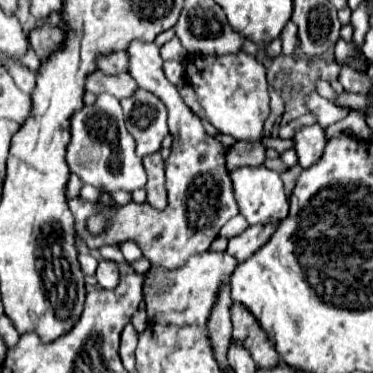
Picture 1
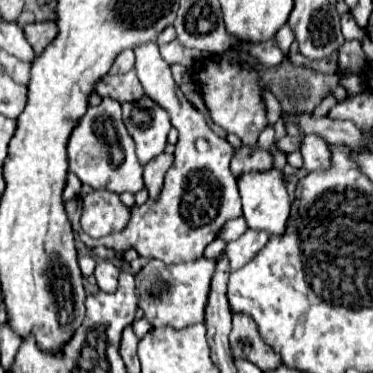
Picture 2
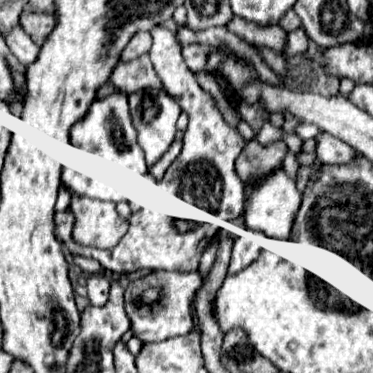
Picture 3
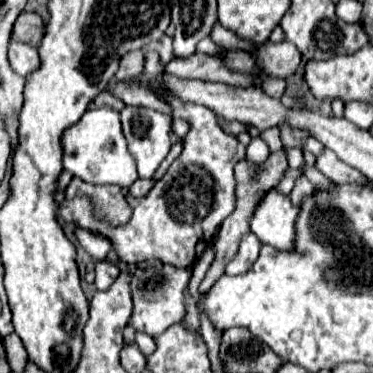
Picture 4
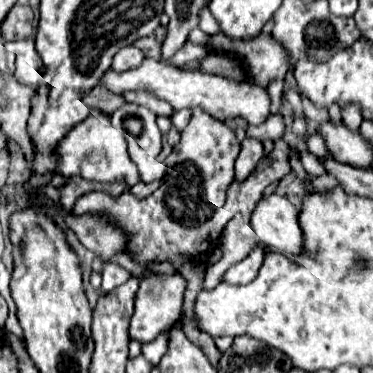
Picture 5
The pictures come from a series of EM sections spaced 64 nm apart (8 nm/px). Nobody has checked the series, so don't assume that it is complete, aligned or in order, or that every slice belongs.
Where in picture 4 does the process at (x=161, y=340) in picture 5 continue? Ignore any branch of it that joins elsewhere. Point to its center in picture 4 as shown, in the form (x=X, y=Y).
(x=145, y=342)

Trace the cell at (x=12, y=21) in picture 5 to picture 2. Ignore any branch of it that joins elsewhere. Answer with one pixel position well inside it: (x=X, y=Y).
(x=39, y=35)

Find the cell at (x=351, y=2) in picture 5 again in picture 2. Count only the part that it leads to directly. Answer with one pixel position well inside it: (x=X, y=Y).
(x=349, y=27)

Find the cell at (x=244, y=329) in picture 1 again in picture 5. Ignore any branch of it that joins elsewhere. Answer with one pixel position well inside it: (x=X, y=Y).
(x=251, y=364)

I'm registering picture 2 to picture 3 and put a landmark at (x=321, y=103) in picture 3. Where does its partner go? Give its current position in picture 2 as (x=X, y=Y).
(x=313, y=117)

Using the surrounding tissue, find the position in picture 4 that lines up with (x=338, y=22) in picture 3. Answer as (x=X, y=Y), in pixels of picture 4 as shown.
(x=330, y=36)

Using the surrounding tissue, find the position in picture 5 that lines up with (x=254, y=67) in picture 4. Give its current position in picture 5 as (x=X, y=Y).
(x=248, y=63)

